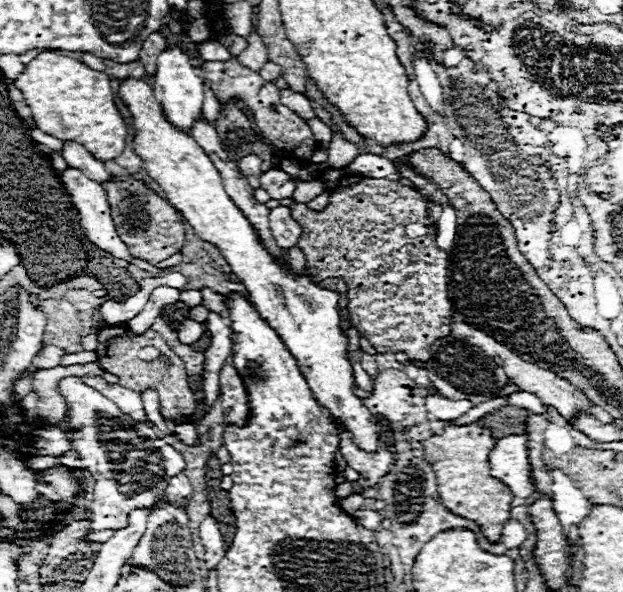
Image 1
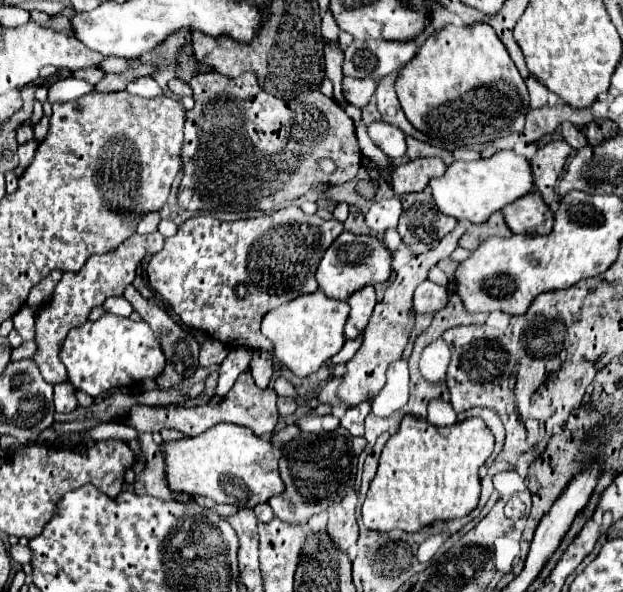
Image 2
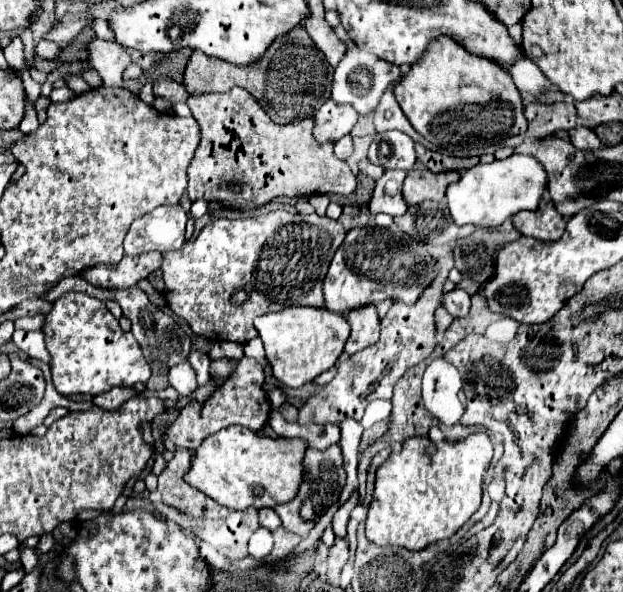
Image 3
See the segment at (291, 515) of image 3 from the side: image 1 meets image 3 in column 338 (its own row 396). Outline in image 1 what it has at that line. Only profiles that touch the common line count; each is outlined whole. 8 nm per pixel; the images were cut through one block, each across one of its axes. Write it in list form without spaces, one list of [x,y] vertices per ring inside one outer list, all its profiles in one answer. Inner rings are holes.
[[[444,336],[432,344],[430,352],[432,356],[428,360],[428,378],[450,400],[470,400],[472,404],[480,404],[484,400],[496,398],[500,388],[508,384],[504,370],[488,360],[484,350],[468,344],[466,340]]]

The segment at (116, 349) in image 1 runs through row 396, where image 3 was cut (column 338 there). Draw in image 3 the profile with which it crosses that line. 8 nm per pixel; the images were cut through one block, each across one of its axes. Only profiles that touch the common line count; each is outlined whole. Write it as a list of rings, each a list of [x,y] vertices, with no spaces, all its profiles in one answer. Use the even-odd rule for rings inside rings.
[[[230,88],[226,94],[190,96],[188,106],[202,128],[202,144],[188,166],[190,200],[218,200],[234,210],[260,208],[278,196],[312,194],[352,194],[356,176],[348,164],[334,156],[332,144],[312,144],[312,118],[286,126],[274,124],[260,104],[242,88]]]

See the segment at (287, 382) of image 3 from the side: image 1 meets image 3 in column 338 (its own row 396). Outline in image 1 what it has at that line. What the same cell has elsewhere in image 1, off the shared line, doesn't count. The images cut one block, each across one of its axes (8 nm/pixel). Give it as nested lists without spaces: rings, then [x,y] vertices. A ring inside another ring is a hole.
[[[120,80],[118,96],[132,116],[132,148],[144,160],[144,170],[148,172],[148,176],[162,188],[164,198],[182,212],[182,216],[196,230],[196,234],[202,240],[218,246],[232,272],[246,286],[258,314],[284,340],[292,356],[296,356],[300,372],[304,372],[304,378],[308,380],[308,386],[312,388],[318,404],[330,410],[332,416],[340,416],[340,420],[344,420],[346,428],[352,432],[352,436],[356,436],[356,444],[360,444],[360,448],[376,452],[380,426],[368,420],[370,412],[352,392],[354,380],[346,350],[348,342],[340,330],[338,294],[318,288],[310,282],[308,274],[294,274],[290,268],[280,268],[278,264],[274,264],[272,256],[268,256],[268,252],[260,244],[252,224],[226,194],[220,172],[214,168],[208,154],[192,140],[192,136],[174,130],[166,122],[160,104],[152,94],[152,86],[146,80]]]

